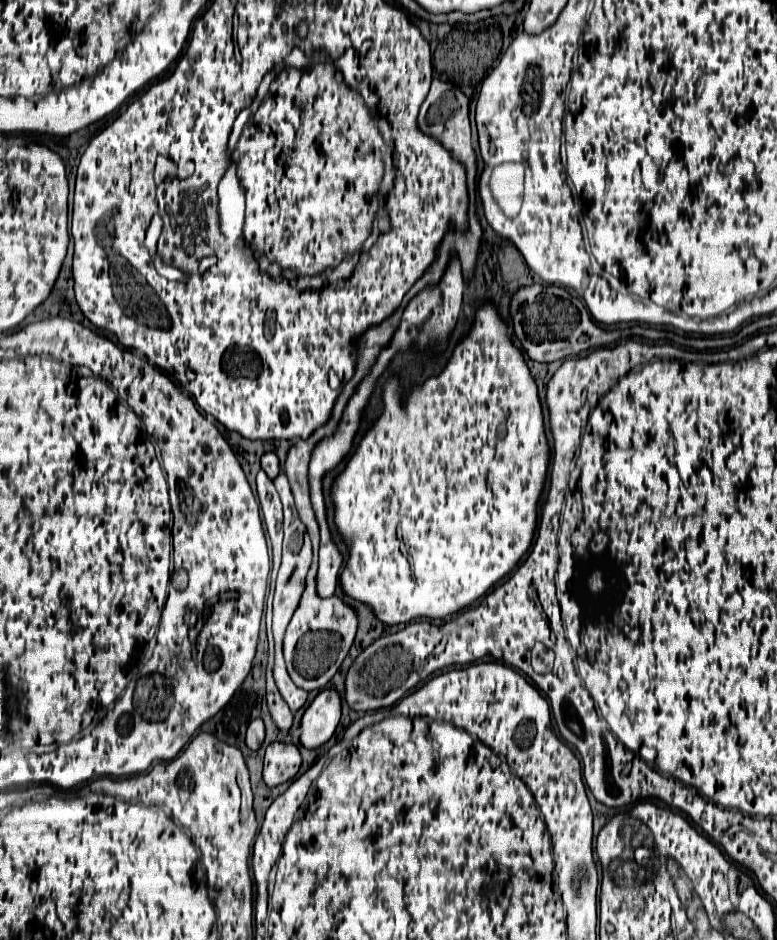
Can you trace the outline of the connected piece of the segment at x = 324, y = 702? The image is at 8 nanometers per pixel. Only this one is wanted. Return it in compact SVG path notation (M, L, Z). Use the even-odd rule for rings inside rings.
M321 690L307 706L301 718L301 746L315 750L323 746L335 732L341 718L341 698L335 690Z

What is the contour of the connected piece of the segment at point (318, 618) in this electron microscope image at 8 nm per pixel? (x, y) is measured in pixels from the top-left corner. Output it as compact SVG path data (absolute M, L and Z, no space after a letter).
M313 558L313 566L305 578L305 592L303 598L287 626L285 638L283 638L283 656L285 656L285 666L301 690L321 690L333 674L339 670L343 664L343 658L347 656L355 632L357 632L357 616L355 612L341 602L341 598L331 596L331 598L319 598L315 592L315 566L317 560Z

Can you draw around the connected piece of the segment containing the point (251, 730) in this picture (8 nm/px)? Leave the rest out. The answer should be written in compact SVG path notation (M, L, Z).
M255 718L249 728L247 728L247 736L245 736L245 744L249 750L257 750L261 744L263 744L263 738L265 738L265 726L263 726L263 720L261 718Z

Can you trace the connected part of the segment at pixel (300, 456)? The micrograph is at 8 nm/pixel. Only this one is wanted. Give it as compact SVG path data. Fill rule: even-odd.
M331 418L325 426L317 428L317 432L313 432L307 440L299 440L299 438L293 440L291 448L287 450L285 464L283 464L283 470L285 470L287 478L289 478L291 492L293 492L293 498L295 498L295 508L299 510L301 522L307 526L309 538L313 542L313 550L319 548L319 526L317 526L311 502L309 502L309 494L307 494L307 452L311 456L313 446L321 438L331 434L333 430L335 428L333 428L333 418Z

